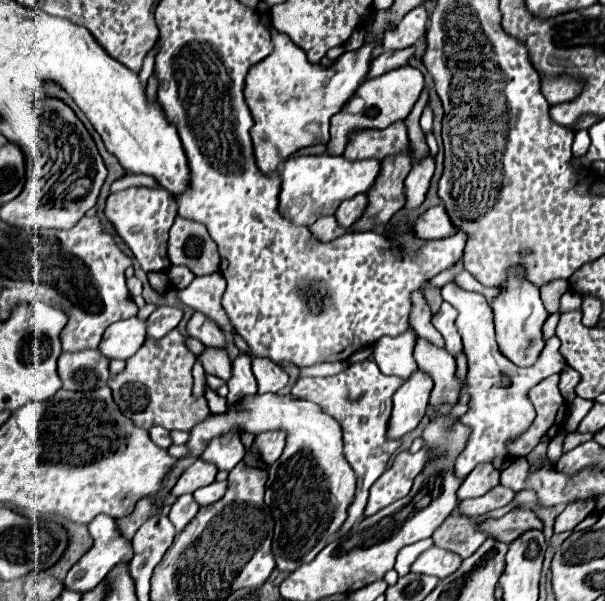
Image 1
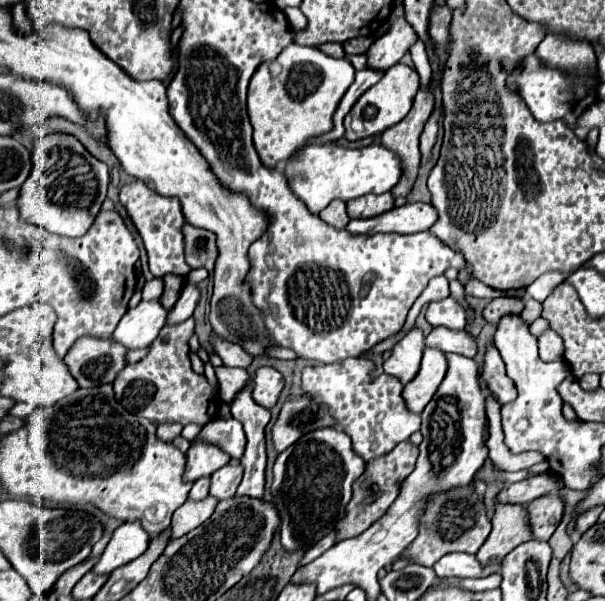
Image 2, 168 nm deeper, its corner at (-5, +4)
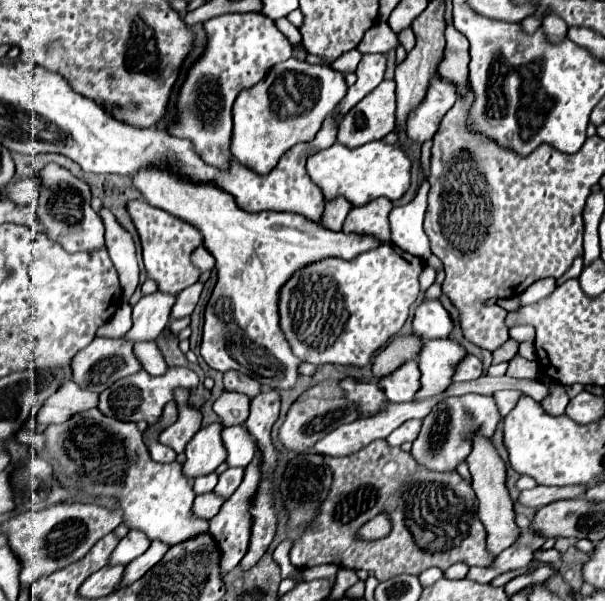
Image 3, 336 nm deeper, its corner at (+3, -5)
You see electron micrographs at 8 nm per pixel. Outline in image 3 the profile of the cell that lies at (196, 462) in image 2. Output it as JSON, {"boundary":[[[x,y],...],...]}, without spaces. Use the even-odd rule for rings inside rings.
{"boundary":[[[212,423],[202,427],[186,445],[186,463],[182,467],[184,477],[196,479],[216,471],[218,465],[226,461],[226,449],[220,439],[222,423]]]}

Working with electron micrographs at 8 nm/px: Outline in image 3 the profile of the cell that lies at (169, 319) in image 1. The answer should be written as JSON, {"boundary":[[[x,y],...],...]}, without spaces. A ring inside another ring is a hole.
{"boundary":[[[194,283],[190,287],[186,287],[184,291],[180,291],[176,295],[176,303],[172,307],[172,319],[182,319],[182,317],[188,317],[196,303],[198,303],[198,297],[200,297],[200,291],[202,291],[202,283]]]}

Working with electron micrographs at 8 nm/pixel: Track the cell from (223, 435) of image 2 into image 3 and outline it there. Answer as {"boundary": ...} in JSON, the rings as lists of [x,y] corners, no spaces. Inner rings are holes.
{"boundary":[[[244,425],[222,429],[222,443],[228,451],[228,467],[246,467],[254,457],[254,441]]]}

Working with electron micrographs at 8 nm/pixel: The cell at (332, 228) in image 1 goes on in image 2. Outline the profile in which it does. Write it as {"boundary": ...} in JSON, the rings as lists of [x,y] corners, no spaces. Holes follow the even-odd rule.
{"boundary":[[[332,200],[320,214],[318,214],[326,224],[342,230],[348,224],[348,214],[346,214],[346,202],[342,200]]]}

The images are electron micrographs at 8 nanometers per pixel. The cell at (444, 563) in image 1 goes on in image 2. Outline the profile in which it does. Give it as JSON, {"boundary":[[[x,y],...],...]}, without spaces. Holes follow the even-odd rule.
{"boundary":[[[446,554],[434,564],[434,572],[438,578],[484,578],[494,572],[498,572],[502,566],[502,560],[490,560],[486,566],[482,566],[476,556],[472,554]]]}

